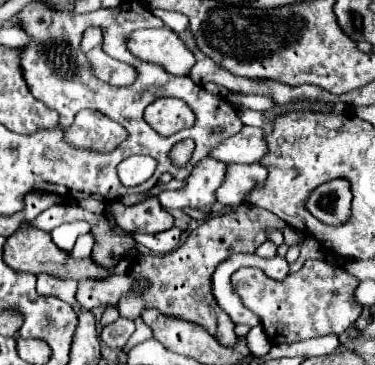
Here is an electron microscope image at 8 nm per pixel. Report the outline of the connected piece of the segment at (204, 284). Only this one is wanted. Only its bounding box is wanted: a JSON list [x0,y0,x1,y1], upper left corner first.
[118,205,286,347]

